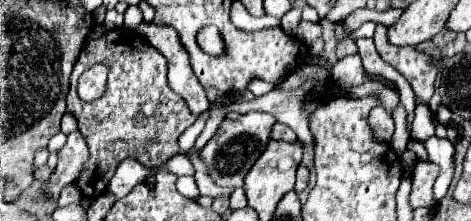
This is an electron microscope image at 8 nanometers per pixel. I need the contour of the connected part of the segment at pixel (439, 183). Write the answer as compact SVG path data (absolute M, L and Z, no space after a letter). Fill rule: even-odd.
M437 135L429 137L423 145L425 145L427 153L429 153L429 161L437 163L439 169L441 169L441 173L439 173L439 177L435 181L435 187L433 187L433 195L435 195L433 205L437 205L447 195L449 183L453 179L453 161L451 161L451 157L453 157L455 149L449 143L449 139L439 139Z

